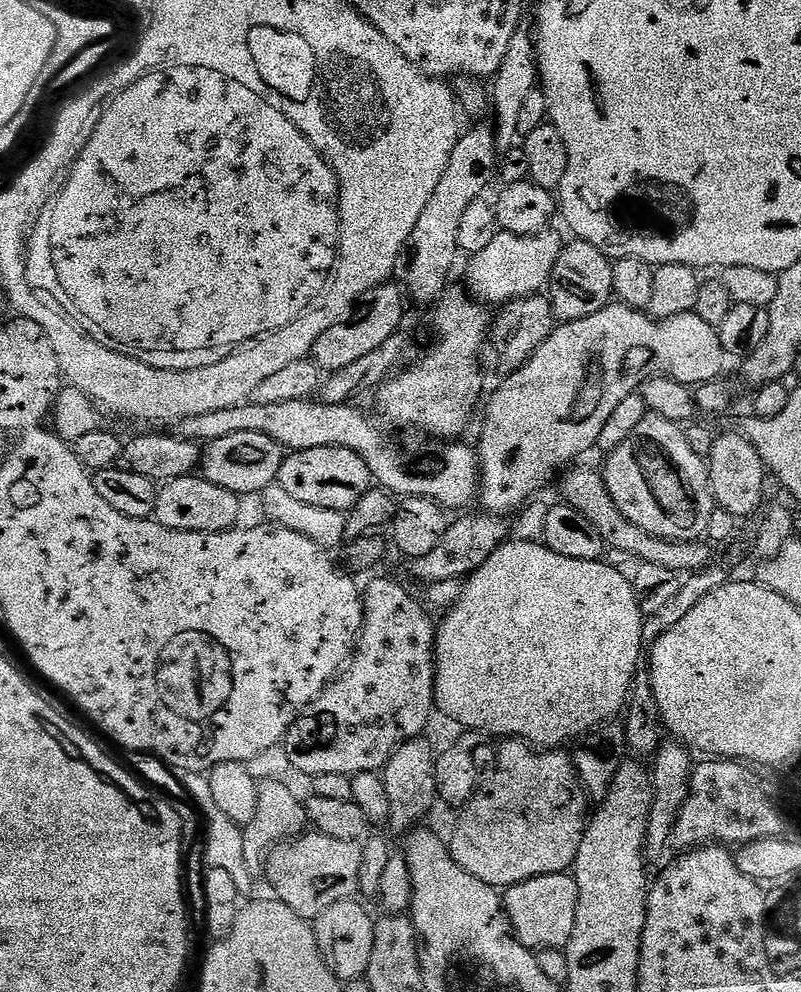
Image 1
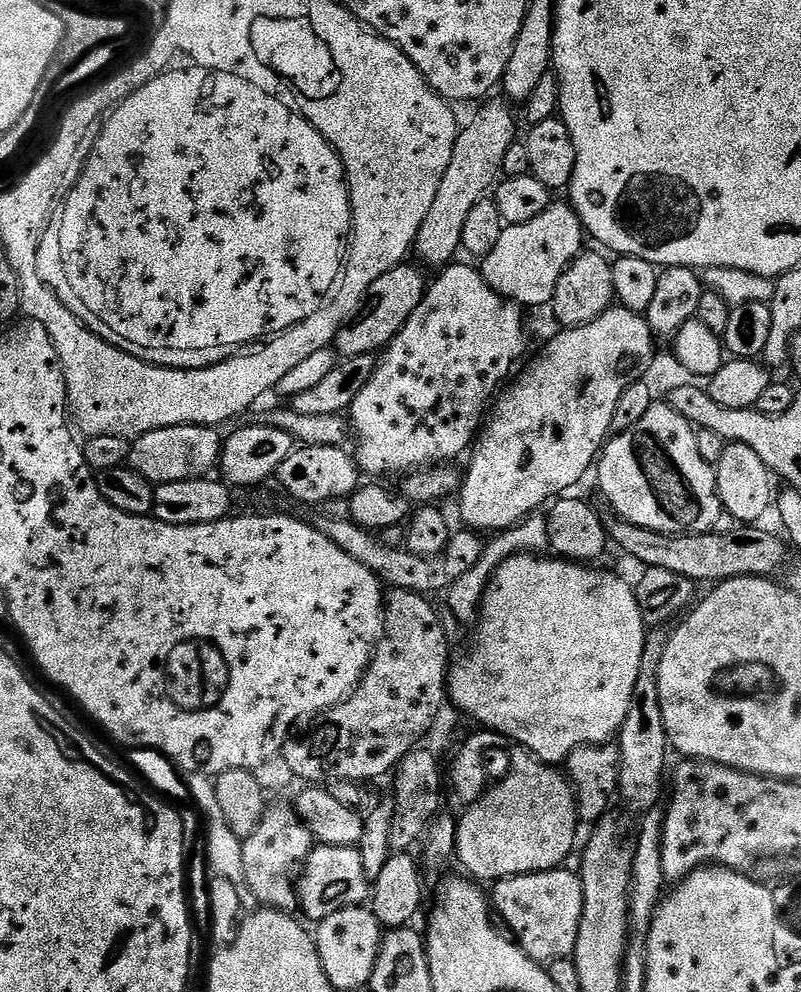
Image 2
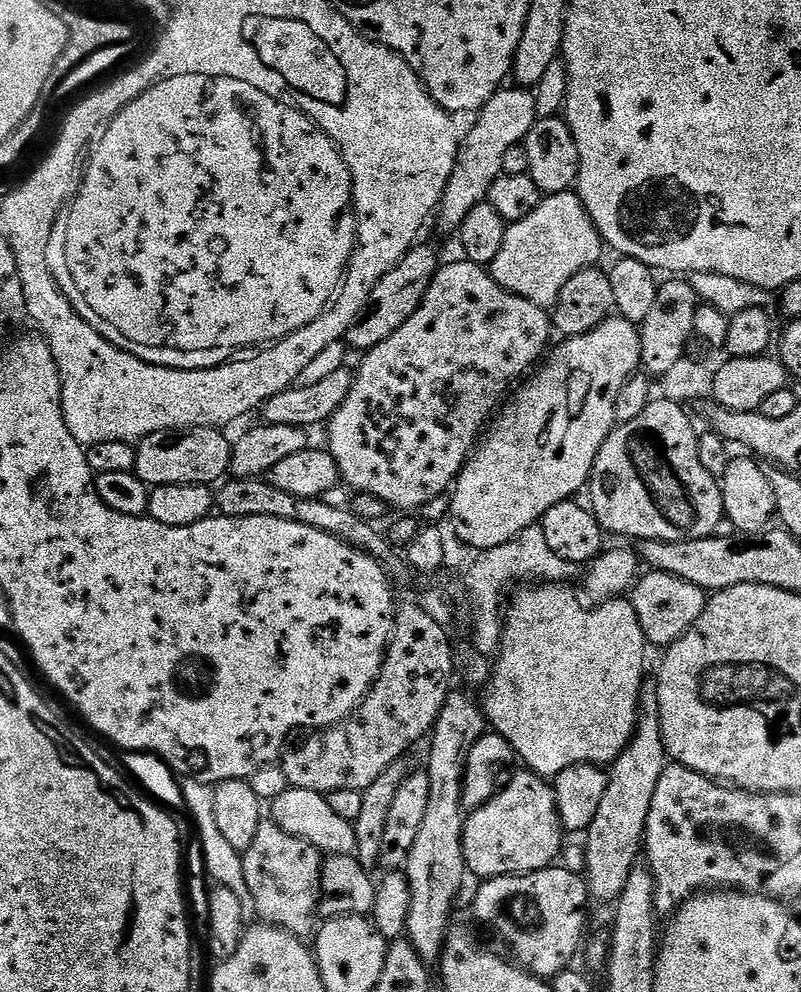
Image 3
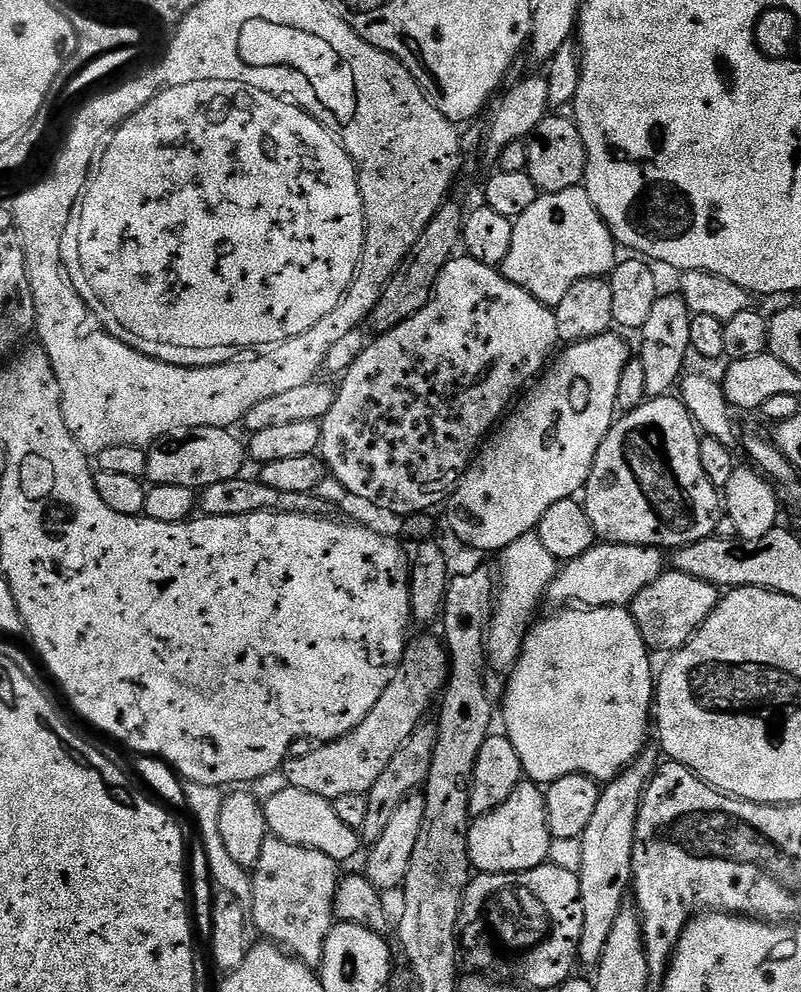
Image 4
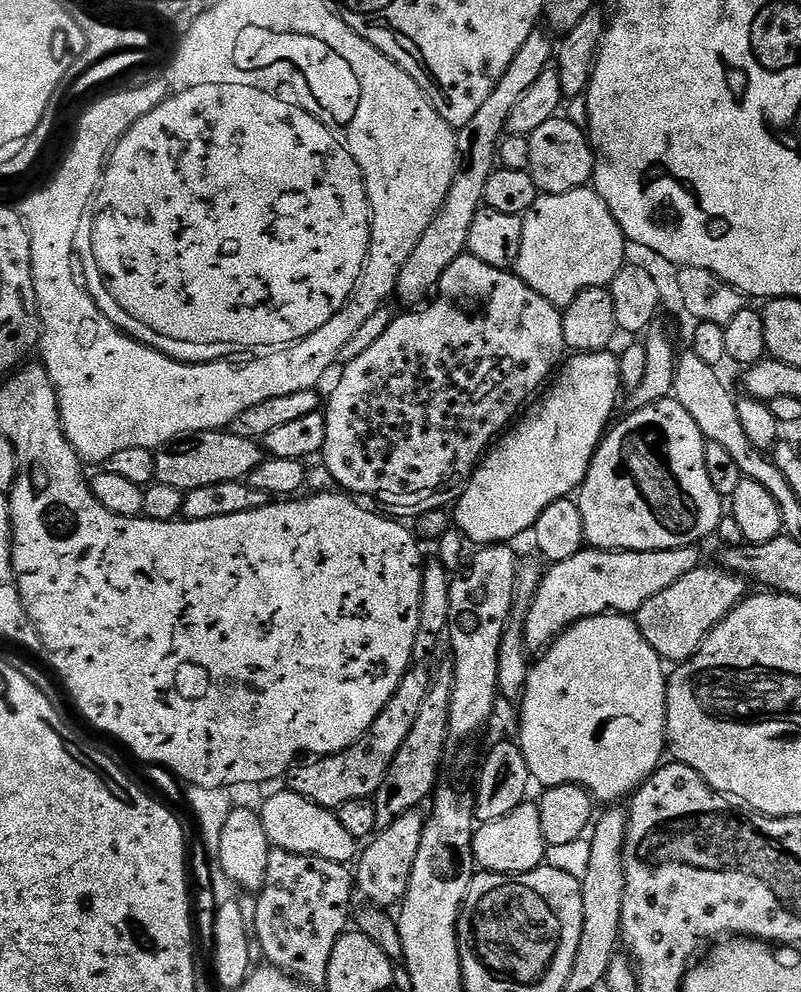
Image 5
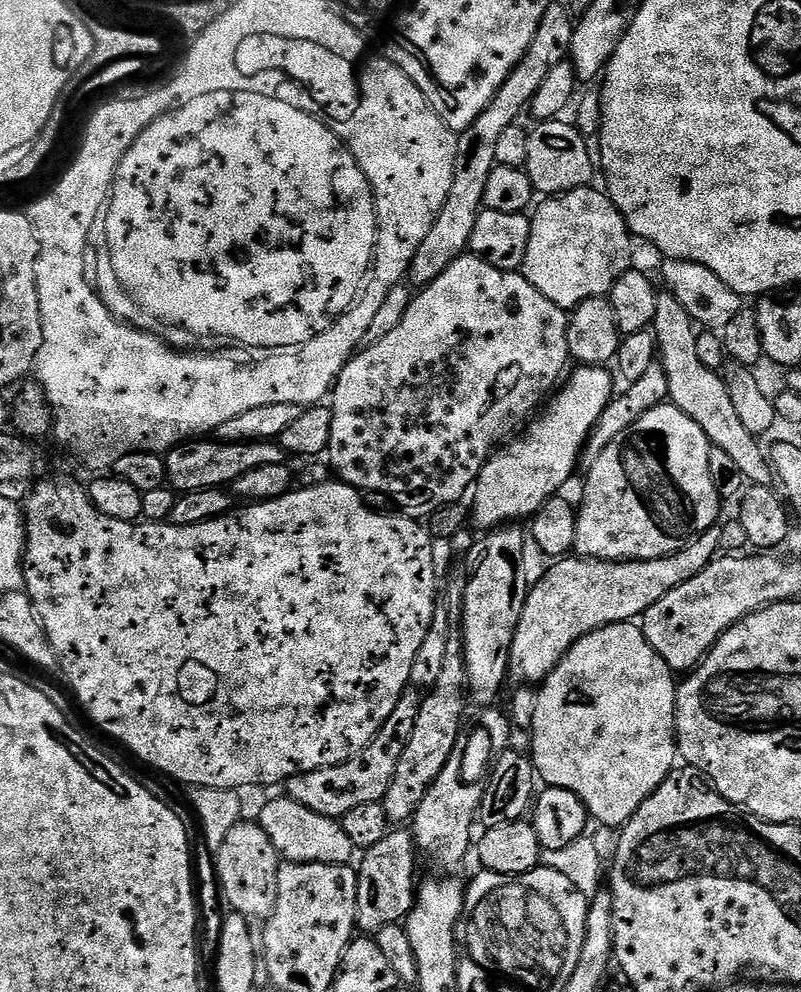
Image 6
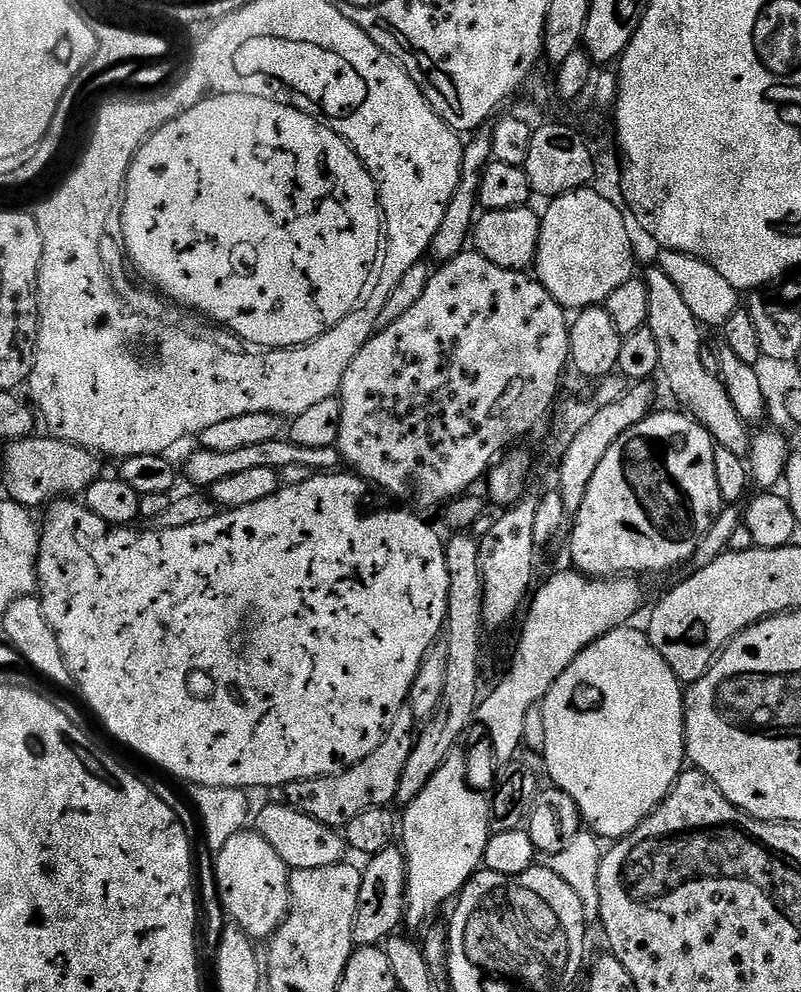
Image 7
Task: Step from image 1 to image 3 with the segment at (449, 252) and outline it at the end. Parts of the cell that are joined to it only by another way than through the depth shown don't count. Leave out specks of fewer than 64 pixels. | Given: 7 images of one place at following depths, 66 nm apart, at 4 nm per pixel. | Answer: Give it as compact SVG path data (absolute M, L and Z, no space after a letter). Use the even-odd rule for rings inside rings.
M519 86L501 87L480 109L472 129L463 133L460 142L460 153L454 166L454 174L450 174L450 182L446 182L446 190L440 199L438 220L444 232L459 233L460 224L474 210L474 206L485 203L490 186L502 175L502 161L510 151L510 146L523 144L530 130L537 122L535 108L535 91Z

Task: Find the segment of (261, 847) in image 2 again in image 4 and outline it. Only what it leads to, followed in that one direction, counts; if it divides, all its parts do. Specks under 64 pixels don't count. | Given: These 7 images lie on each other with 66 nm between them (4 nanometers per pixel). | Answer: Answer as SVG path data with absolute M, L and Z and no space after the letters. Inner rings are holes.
M269 835L268 839L264 841L262 846L262 854L258 854L258 862L250 870L252 877L252 889L254 890L254 918L251 923L261 932L265 941L271 942L278 948L284 949L289 956L300 960L302 963L308 965L309 968L316 970L319 969L320 963L322 962L322 954L326 950L326 938L330 938L330 930L333 924L337 923L335 902L336 902L336 891L340 885L342 879L342 871L340 872L341 865L334 859L329 858L326 854L322 854L322 850L310 850L306 846L290 846L290 842L282 842L279 838L274 835Z

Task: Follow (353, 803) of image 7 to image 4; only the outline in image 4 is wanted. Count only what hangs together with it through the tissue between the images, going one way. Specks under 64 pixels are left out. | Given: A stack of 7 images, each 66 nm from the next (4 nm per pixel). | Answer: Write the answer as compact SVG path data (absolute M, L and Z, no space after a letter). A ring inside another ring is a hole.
M416 635L409 639L408 646L404 649L404 663L390 682L390 686L386 686L386 694L382 694L382 698L378 698L374 710L370 710L366 719L357 728L350 730L350 734L337 740L321 743L319 746L313 747L316 749L306 753L305 756L293 755L285 760L282 771L288 779L288 786L306 790L310 794L318 794L330 801L346 798L346 794L358 794L359 796L367 794L374 786L374 782L378 782L382 770L386 770L390 758L394 758L394 754L398 754L398 750L402 750L402 746L406 746L410 734L414 734L414 730L419 724L425 723L427 716L424 715L431 708L433 711L438 697L444 691L444 685L448 683L450 671L448 649L437 637L436 640L432 636Z

